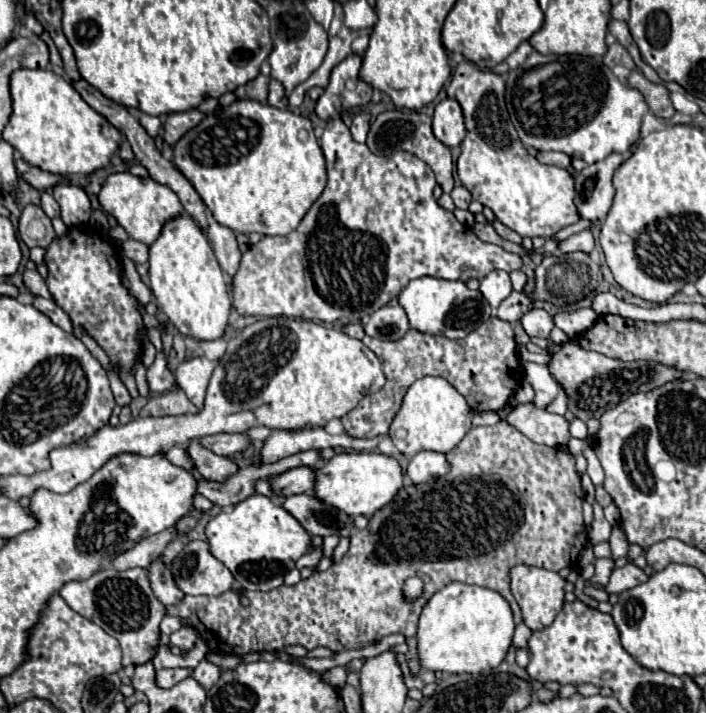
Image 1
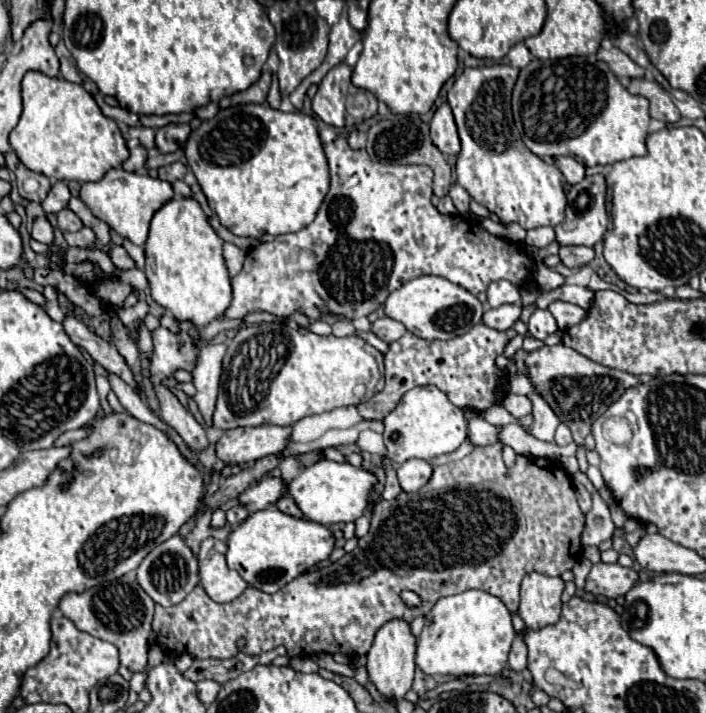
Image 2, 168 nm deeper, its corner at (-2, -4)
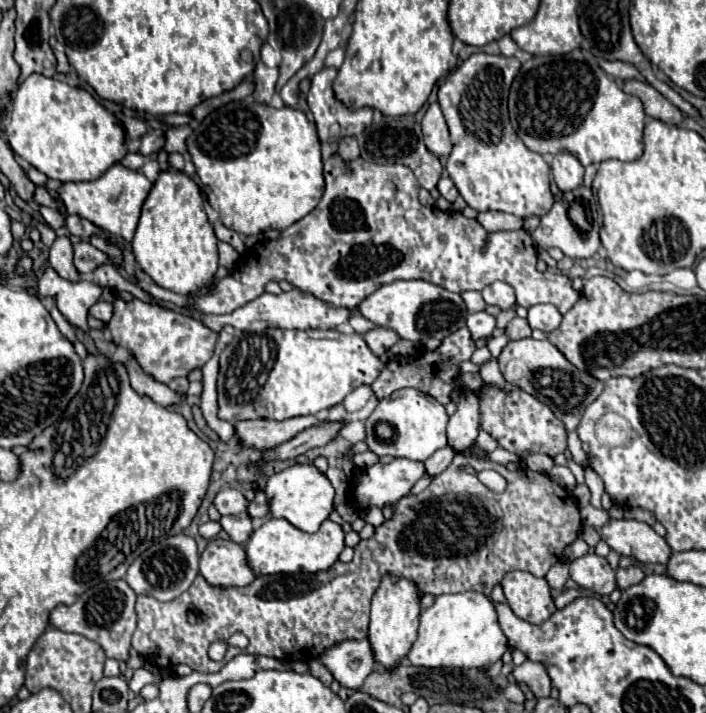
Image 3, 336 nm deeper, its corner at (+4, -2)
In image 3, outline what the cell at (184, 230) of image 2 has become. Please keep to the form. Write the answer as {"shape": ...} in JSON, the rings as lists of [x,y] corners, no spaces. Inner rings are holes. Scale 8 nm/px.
{"shape":[[[162,170],[152,184],[152,190],[142,206],[142,216],[132,240],[132,252],[136,256],[138,266],[162,288],[168,288],[172,292],[192,296],[198,292],[204,292],[206,288],[214,286],[214,274],[218,270],[218,250],[216,250],[218,238],[214,234],[214,228],[206,220],[204,210],[204,198],[194,182],[192,176],[176,170]]]}

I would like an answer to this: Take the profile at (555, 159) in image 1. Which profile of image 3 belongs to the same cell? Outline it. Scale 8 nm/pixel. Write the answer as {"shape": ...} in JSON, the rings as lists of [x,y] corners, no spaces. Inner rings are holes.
{"shape":[[[560,152],[552,158],[552,180],[562,192],[572,192],[582,186],[584,166],[570,152]]]}

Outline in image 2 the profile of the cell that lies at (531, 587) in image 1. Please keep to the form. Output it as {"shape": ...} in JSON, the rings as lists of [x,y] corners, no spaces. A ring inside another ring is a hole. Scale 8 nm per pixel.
{"shape":[[[530,572],[522,580],[520,588],[520,610],[518,614],[530,630],[538,630],[560,620],[564,580],[552,578],[540,572]]]}

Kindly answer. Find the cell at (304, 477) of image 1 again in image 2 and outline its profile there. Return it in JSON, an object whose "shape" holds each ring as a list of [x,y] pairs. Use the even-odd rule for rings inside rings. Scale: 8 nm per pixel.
{"shape":[[[266,476],[258,484],[250,486],[246,492],[242,492],[240,500],[242,500],[242,504],[246,504],[246,508],[250,512],[256,512],[262,508],[272,508],[286,494],[288,494],[288,482],[284,482],[282,478]]]}

